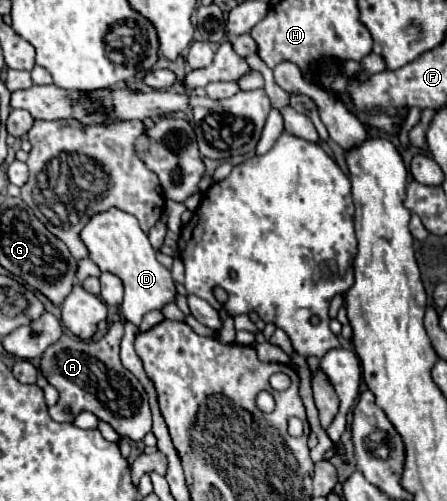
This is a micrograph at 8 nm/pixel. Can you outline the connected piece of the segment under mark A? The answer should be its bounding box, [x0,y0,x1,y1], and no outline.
[41,322,151,442]

